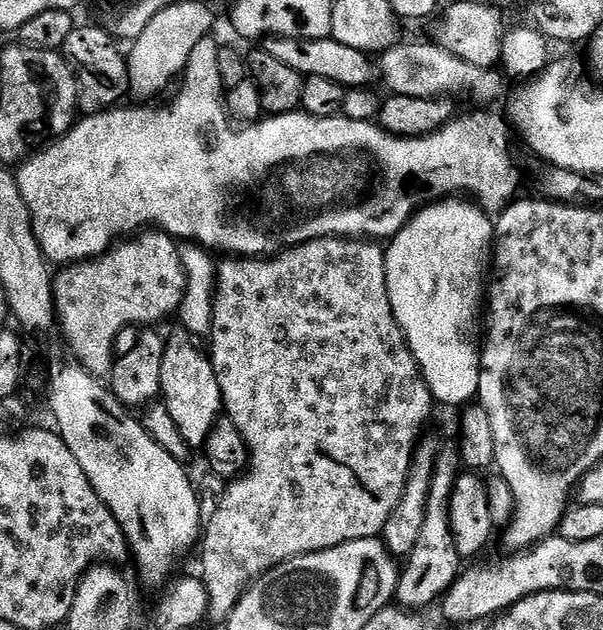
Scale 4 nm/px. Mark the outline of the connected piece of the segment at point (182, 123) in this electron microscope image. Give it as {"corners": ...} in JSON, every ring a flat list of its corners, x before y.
{"corners":[[207,36,196,44,189,60,189,67,180,78,182,87,179,88,178,95,171,100,170,106,134,104,138,106,130,106,127,110,122,110,123,108,103,110,101,114,83,117,81,120,75,121,66,134,51,141,45,148,39,149,42,150,39,154,37,151,17,167,18,187,23,200,30,207,34,233,38,235,38,241,44,247,44,253,51,263,73,264,93,260,99,254,104,254,111,249,116,240,133,236,143,228,157,228,161,233,169,234,175,240,181,240,186,244,197,244,210,252,219,250,220,253,226,254,222,256,265,260,281,254,284,250,289,250,291,246,303,246,306,242,317,238,356,238,359,240,383,240,382,238,386,238,385,240,393,240,423,206,449,199,451,196,469,196,491,216,505,210,511,202,519,197,518,189,522,186,522,174,518,171,518,162,514,159,513,152,510,151,512,127,501,113,498,113,499,115,485,114,482,111,485,109,482,108,475,109,478,110,475,114,466,114,463,118,455,117,436,132,425,134,419,138,392,136,374,122,348,120,341,116,314,118,305,112,276,114,239,129,242,131,237,134,228,117,224,101,224,87,218,78,220,46,212,39,213,37]]}

